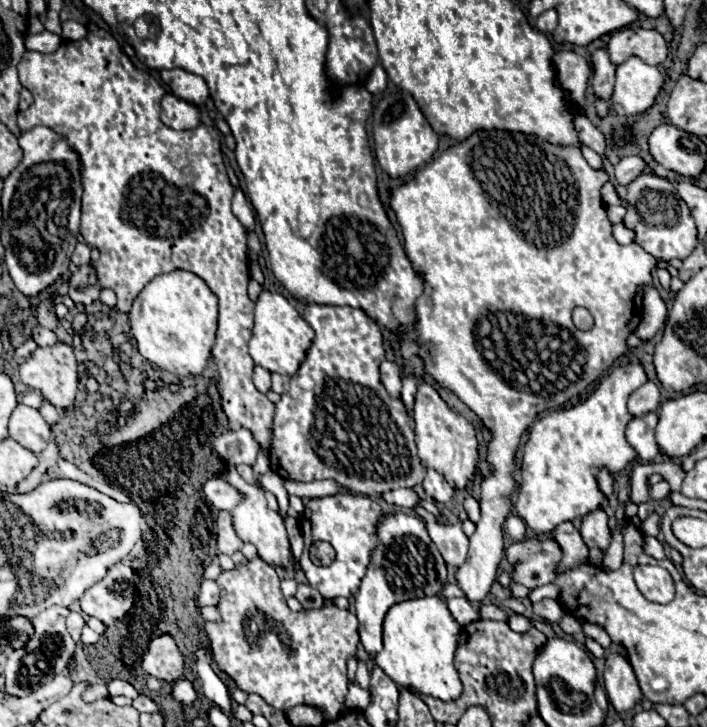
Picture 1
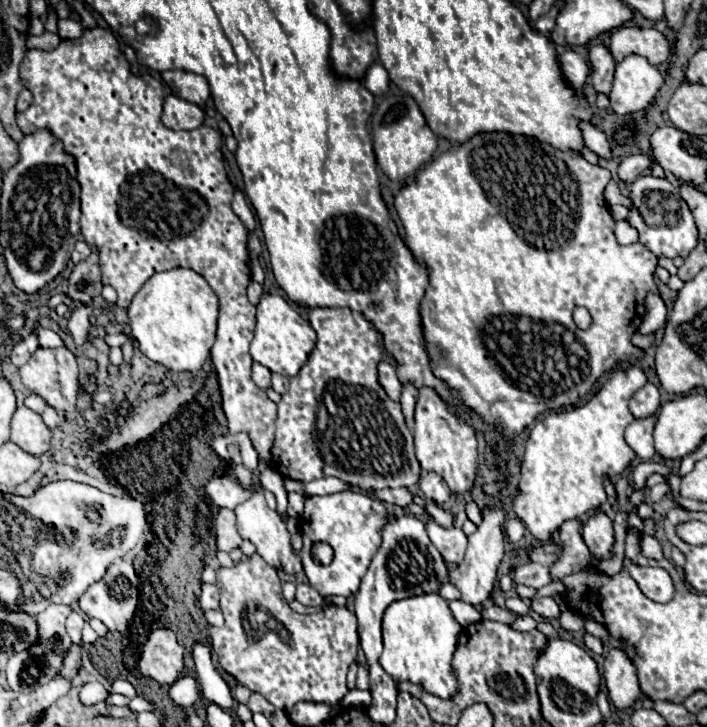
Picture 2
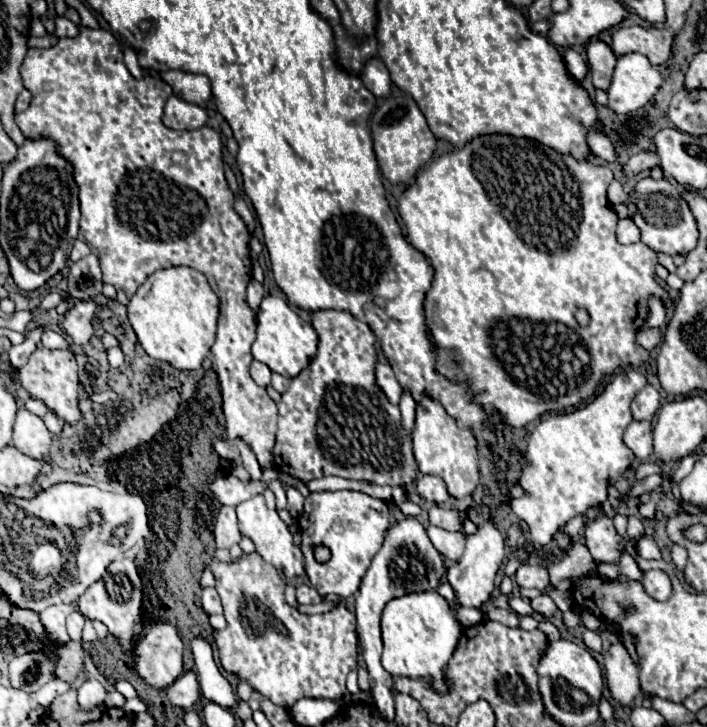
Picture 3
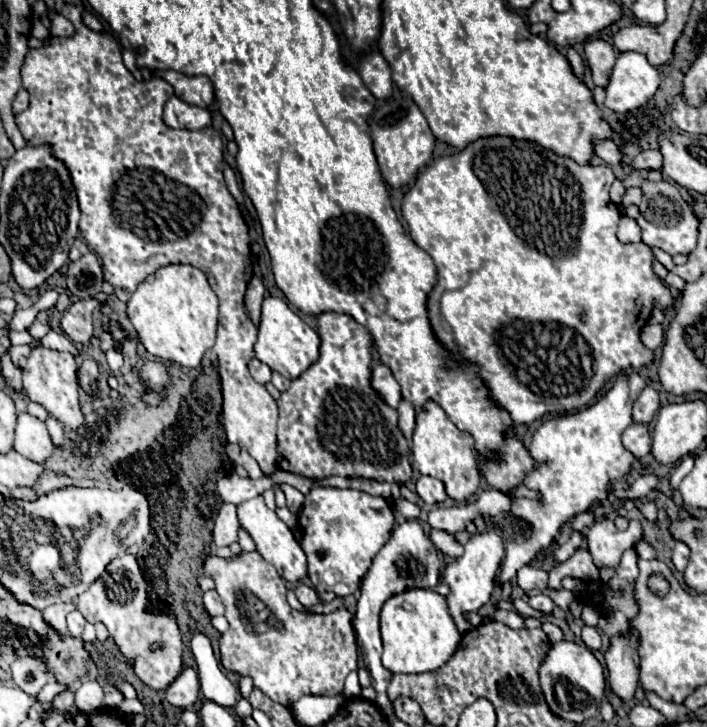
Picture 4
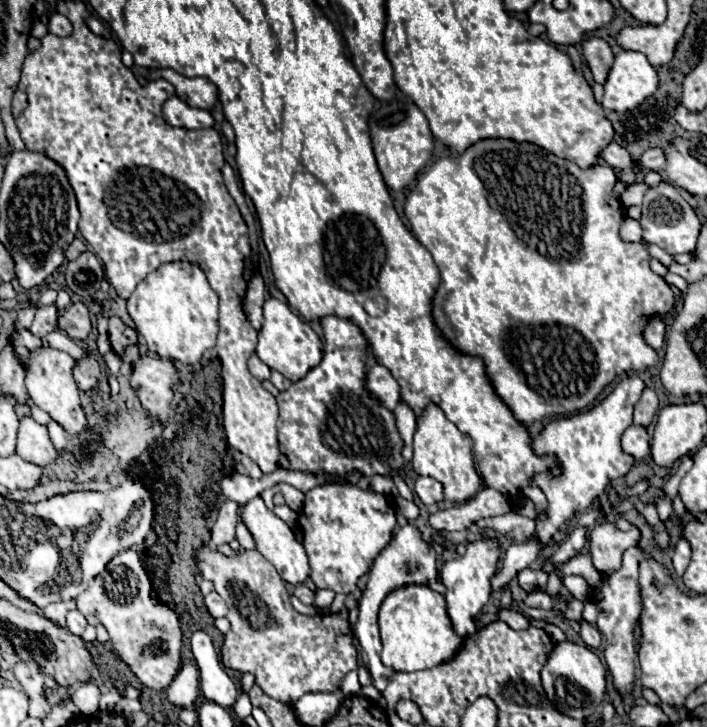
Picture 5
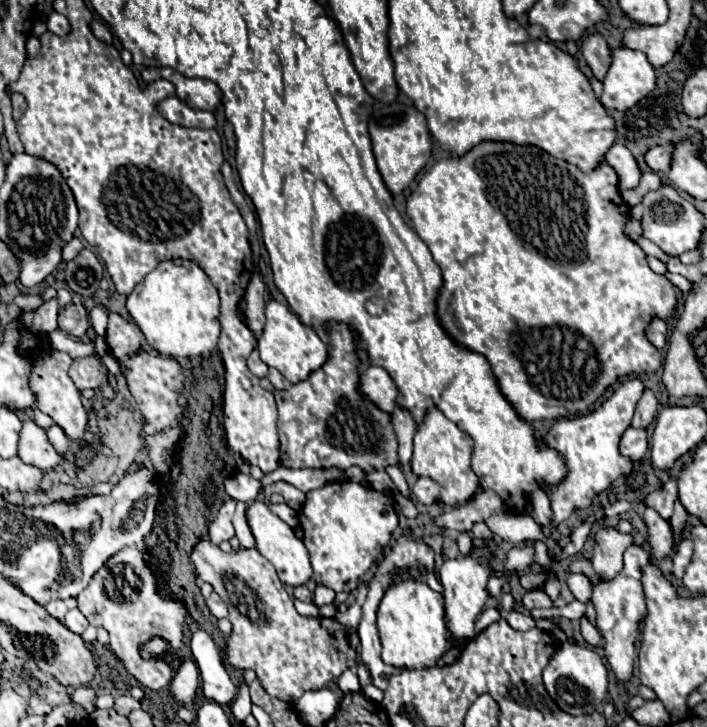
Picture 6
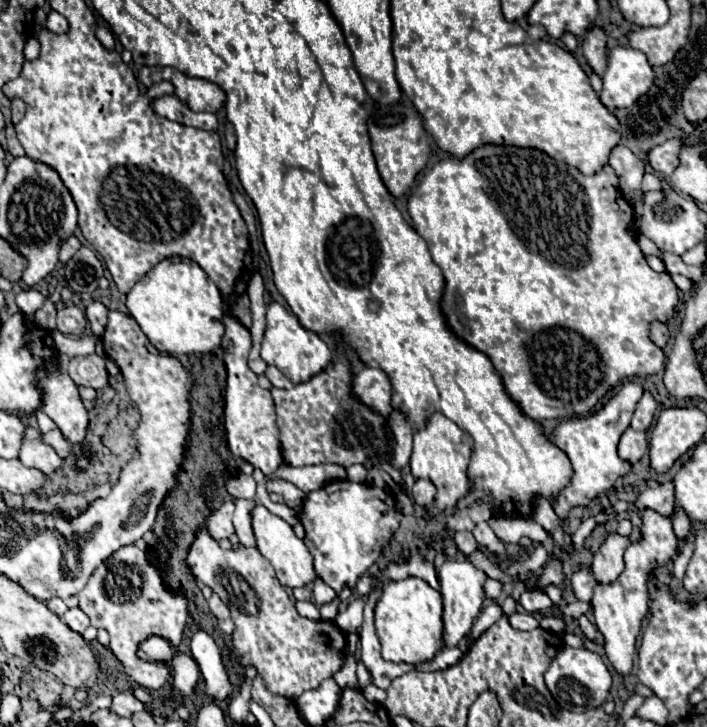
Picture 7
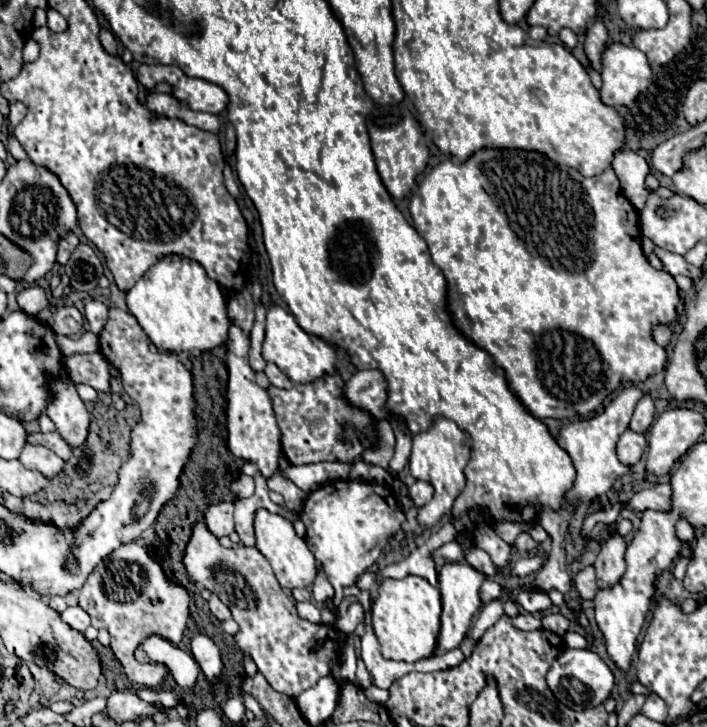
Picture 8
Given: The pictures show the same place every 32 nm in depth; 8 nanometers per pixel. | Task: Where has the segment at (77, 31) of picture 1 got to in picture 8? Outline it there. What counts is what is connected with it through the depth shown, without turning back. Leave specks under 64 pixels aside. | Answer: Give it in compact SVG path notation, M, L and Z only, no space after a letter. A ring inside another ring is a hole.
M48 10L48 28L52 32L64 32L68 28L68 22L64 20L64 16L60 16L56 10Z

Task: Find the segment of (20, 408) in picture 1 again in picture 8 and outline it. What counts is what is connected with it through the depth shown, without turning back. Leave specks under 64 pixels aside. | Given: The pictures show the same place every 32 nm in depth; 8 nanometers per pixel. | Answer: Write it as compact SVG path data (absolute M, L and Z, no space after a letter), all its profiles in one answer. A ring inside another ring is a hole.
M30 442L24 444L20 462L30 470L42 472L46 478L54 478L64 466L64 460L58 458L52 450L44 448L42 444L30 444Z

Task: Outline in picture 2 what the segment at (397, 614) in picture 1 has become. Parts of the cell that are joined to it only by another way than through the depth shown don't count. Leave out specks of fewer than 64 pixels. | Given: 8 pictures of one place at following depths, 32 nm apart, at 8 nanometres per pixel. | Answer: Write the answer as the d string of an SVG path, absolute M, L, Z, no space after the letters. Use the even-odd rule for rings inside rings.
M438 594L412 596L392 602L382 620L384 650L380 654L380 666L396 682L418 684L424 692L438 698L452 698L458 694L458 680L452 668L452 656L458 644L462 626L454 620L448 602Z

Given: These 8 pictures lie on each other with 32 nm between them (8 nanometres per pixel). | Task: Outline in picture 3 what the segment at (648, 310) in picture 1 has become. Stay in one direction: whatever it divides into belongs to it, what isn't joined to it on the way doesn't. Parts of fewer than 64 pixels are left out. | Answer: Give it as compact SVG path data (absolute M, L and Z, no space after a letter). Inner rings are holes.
M652 296L652 298L648 300L648 308L650 308L648 318L646 318L646 322L644 322L644 326L642 326L640 330L662 328L662 326L664 326L664 322L666 322L666 308L664 308L662 300L660 300L660 298L656 298L656 296Z

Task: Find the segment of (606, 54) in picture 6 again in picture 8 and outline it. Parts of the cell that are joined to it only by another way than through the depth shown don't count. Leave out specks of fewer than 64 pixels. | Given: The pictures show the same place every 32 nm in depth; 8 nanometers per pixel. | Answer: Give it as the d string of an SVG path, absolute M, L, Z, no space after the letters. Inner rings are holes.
M594 20L594 24L592 24L592 26L588 28L588 32L586 32L584 52L586 52L586 56L588 56L590 64L592 64L592 68L594 68L596 72L600 72L600 64L602 64L600 56L604 54L606 38L608 38L608 34L606 34L604 24L602 24L600 20Z

